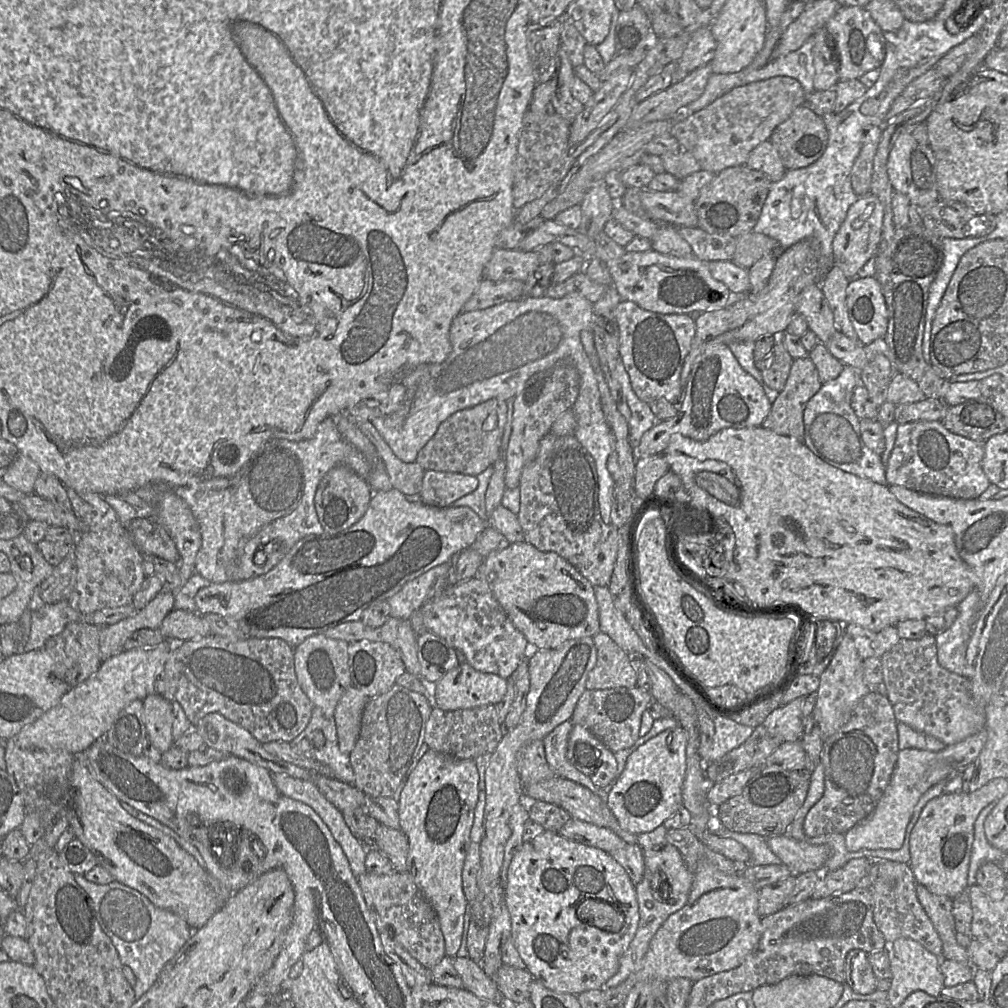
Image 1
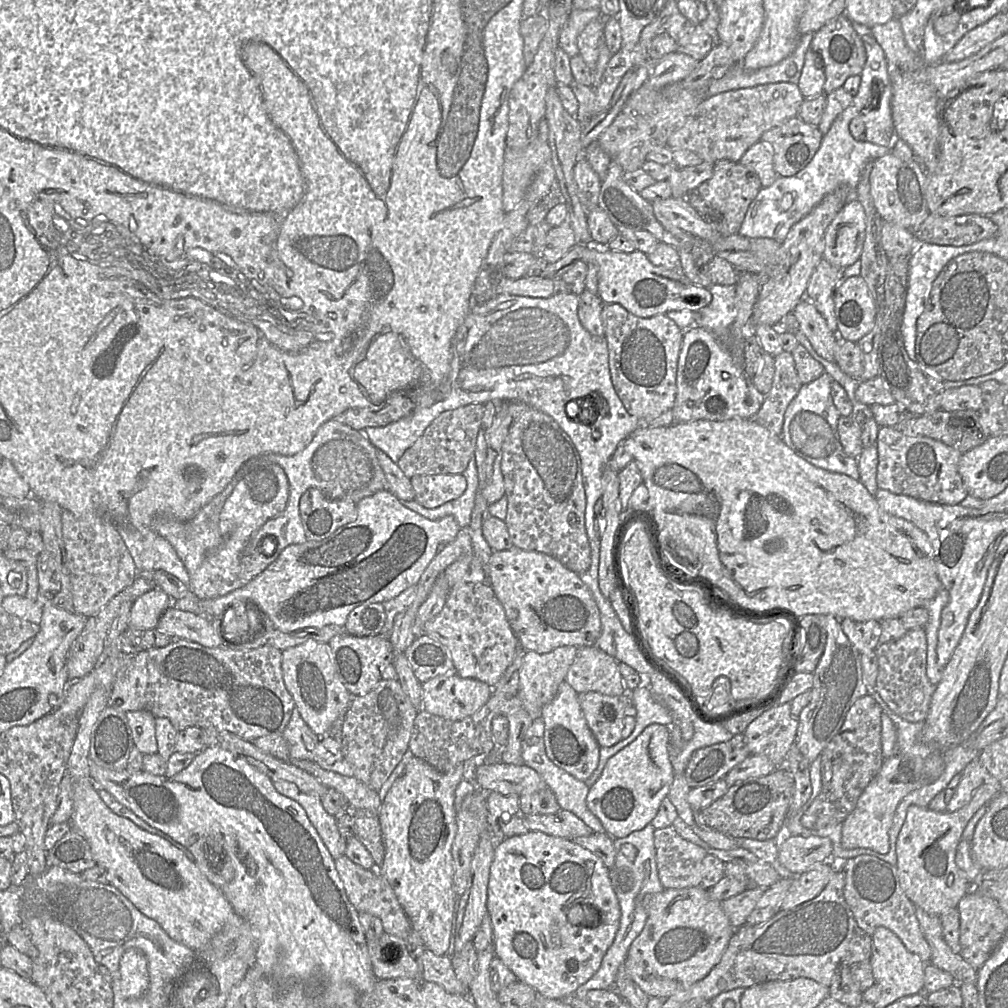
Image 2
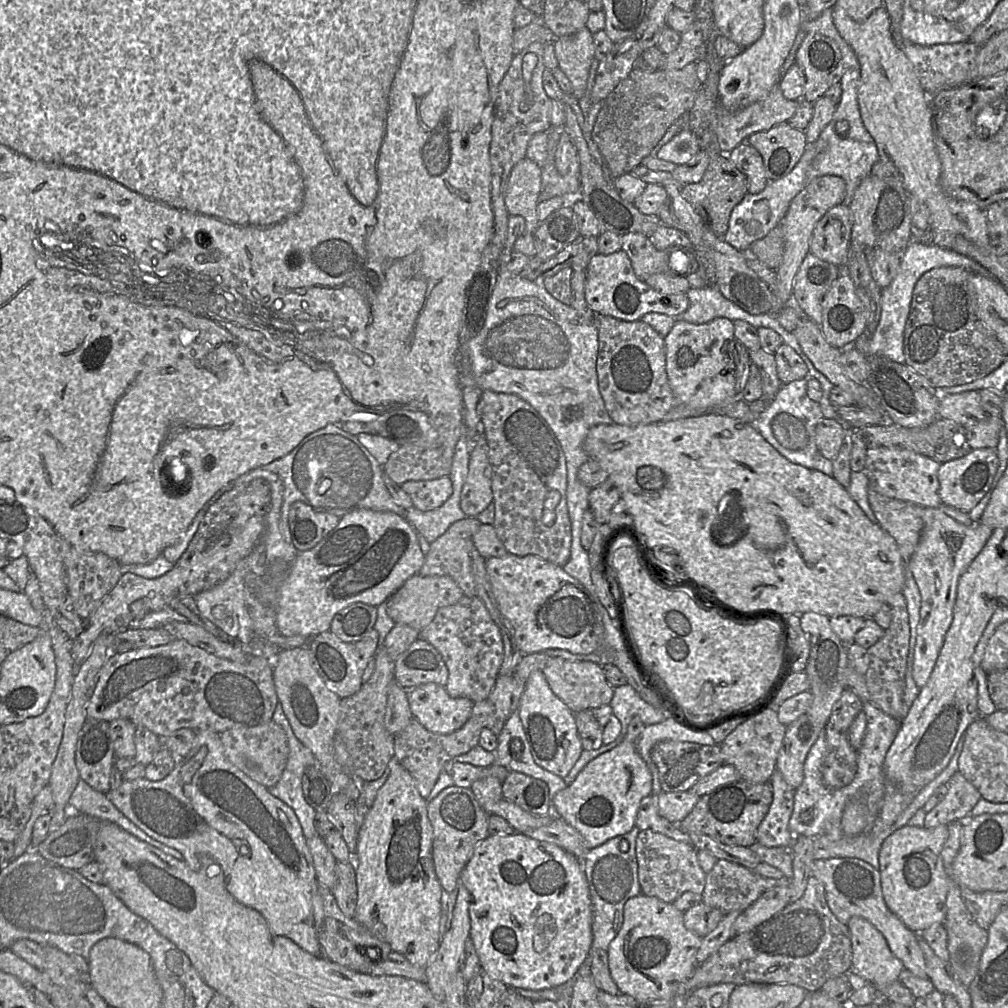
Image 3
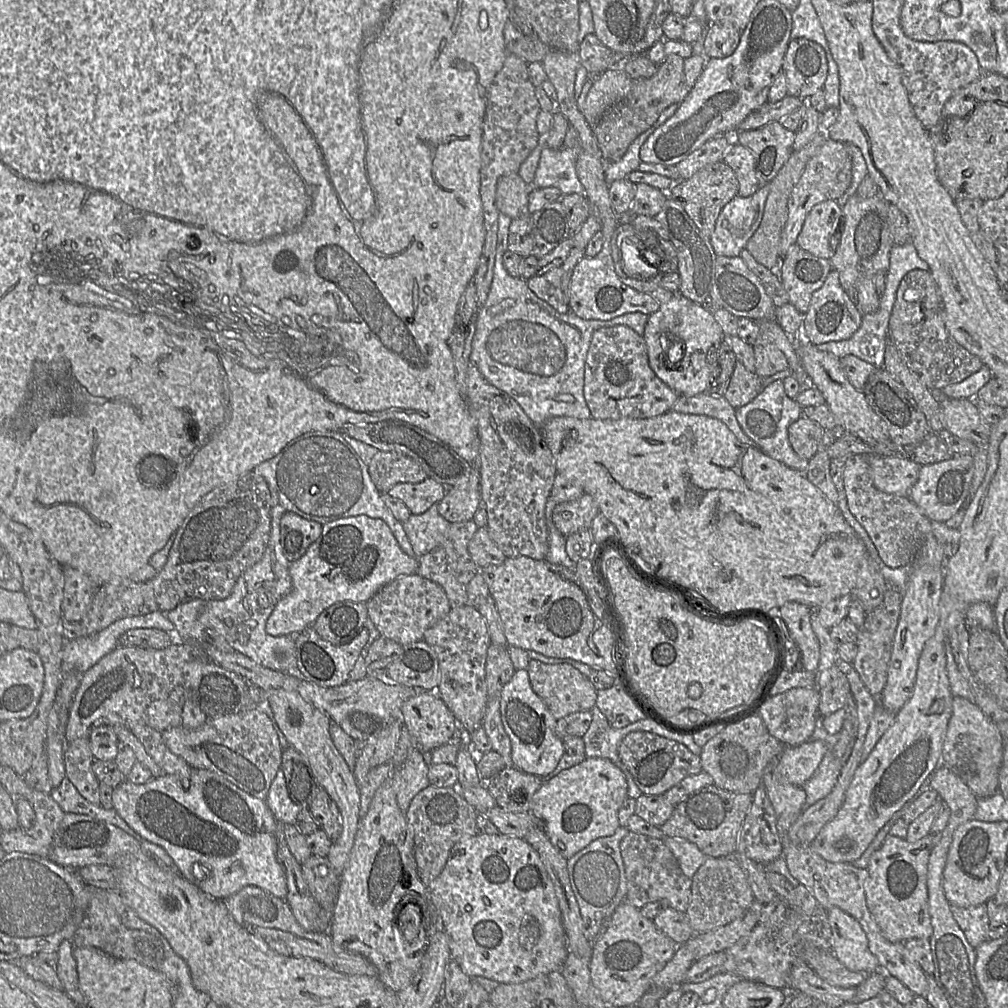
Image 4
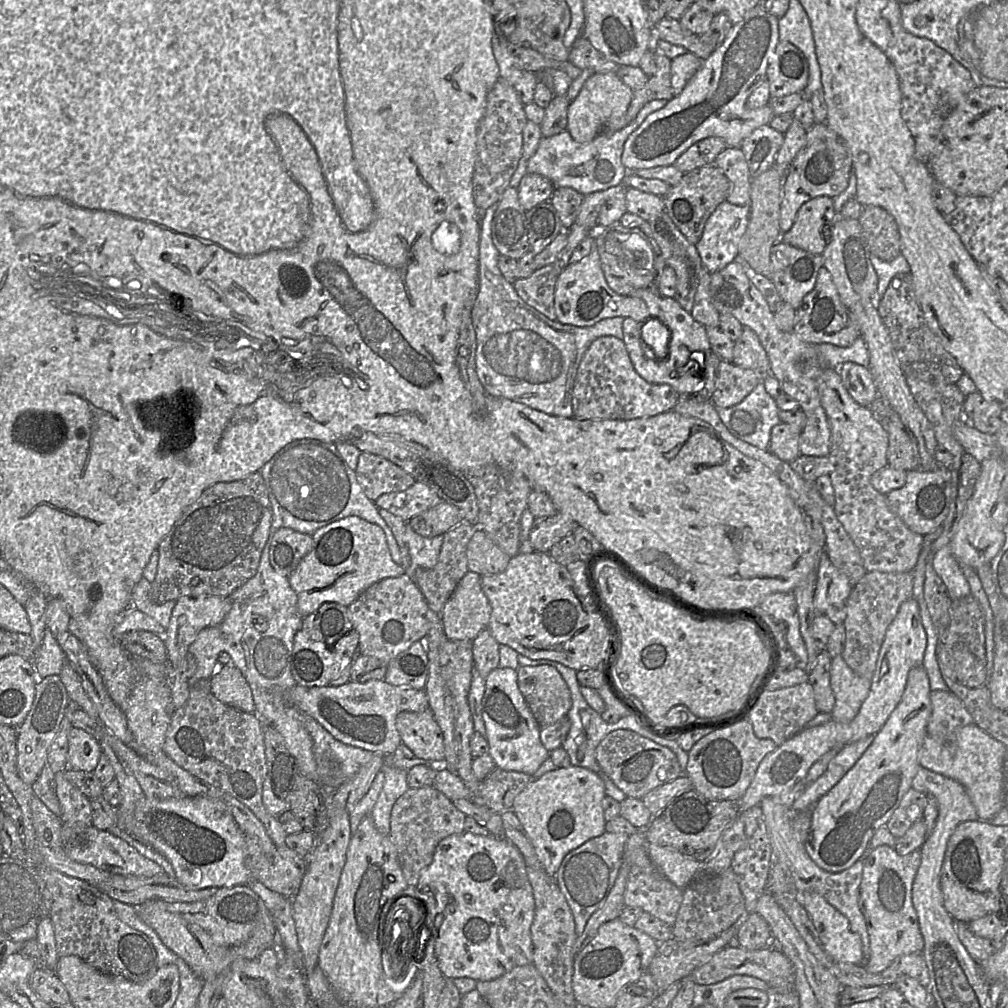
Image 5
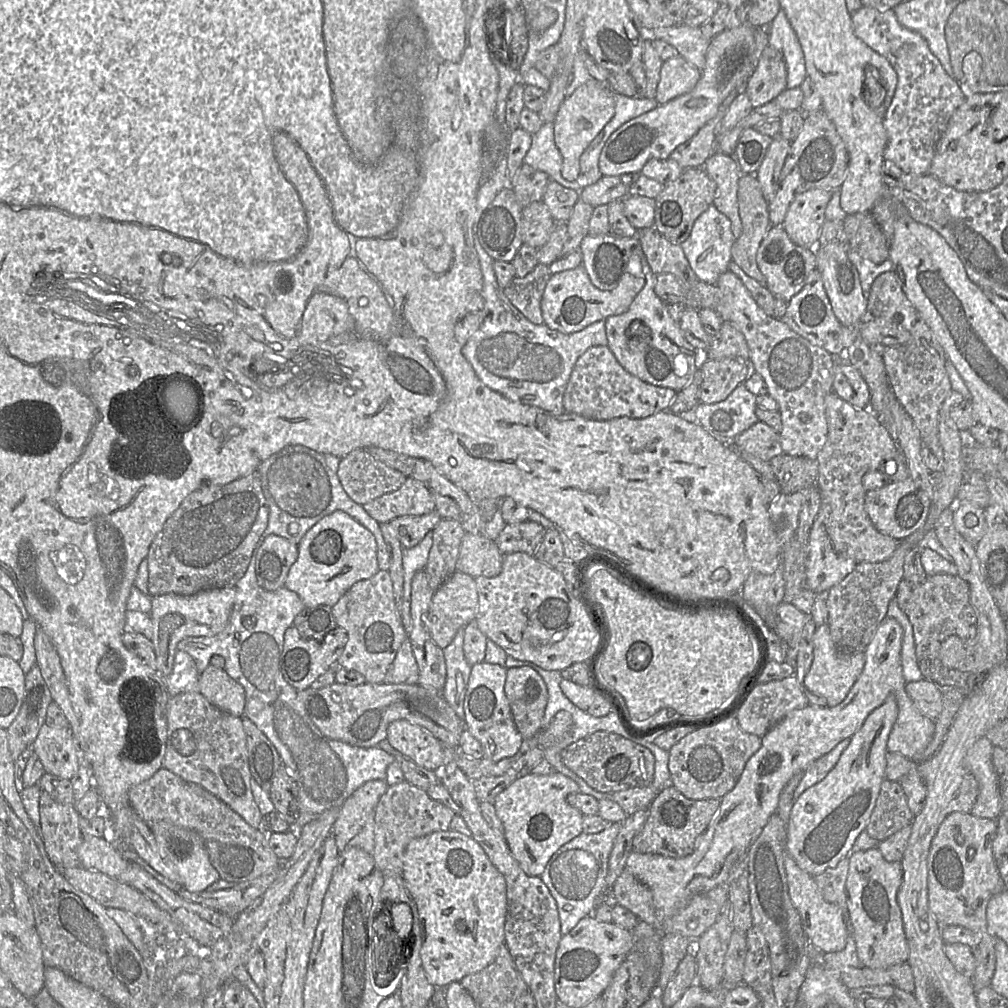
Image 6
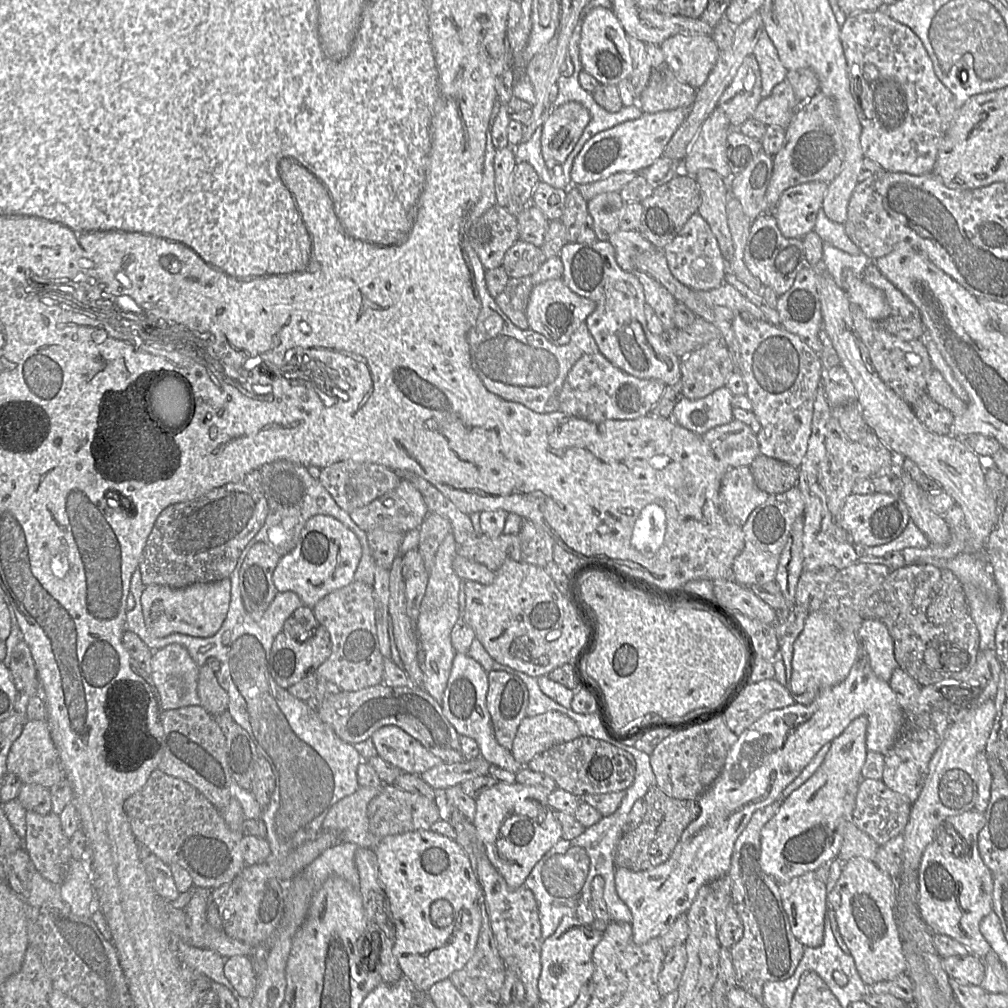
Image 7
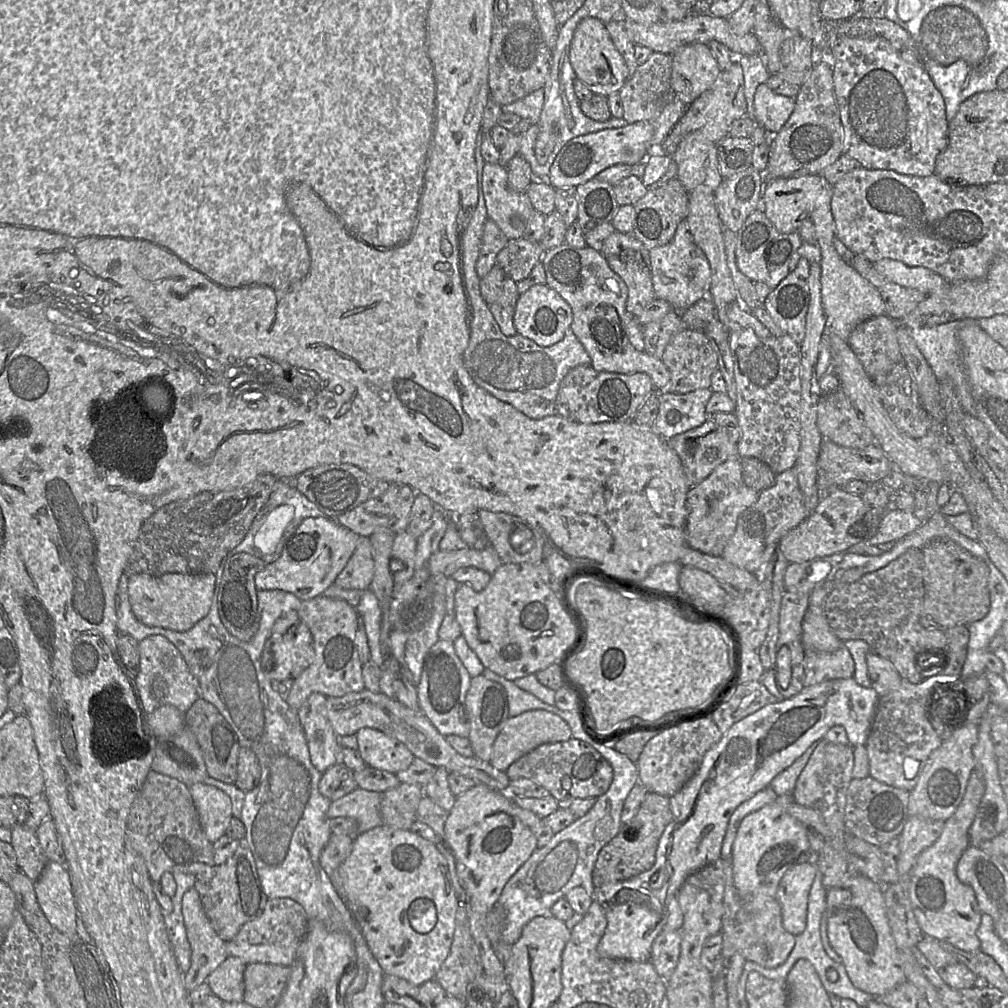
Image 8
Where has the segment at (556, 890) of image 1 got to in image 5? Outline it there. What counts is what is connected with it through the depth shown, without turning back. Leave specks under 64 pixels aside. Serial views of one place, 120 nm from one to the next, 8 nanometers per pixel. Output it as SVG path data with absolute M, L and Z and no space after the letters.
M463 832L443 839L415 888L420 891L420 899L425 906L424 924L429 929L426 938L433 940L437 964L446 979L494 980L514 967L532 964L533 889L523 855L504 837L483 837Z

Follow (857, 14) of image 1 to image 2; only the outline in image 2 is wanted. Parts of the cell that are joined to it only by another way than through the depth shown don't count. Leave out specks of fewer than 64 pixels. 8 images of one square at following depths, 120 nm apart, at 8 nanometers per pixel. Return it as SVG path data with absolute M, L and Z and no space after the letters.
M845 13L835 17L816 31L809 49L815 52L823 63L825 73L823 93L826 95L842 87L848 78L860 75L866 65L867 55L863 39Z

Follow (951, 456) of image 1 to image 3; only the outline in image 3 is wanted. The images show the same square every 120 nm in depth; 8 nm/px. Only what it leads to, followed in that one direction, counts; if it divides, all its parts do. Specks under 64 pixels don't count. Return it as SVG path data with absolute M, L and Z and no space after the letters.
M874 447L867 451L863 471L869 478L870 488L893 499L939 508L943 506L939 496L938 470L941 464L912 450L895 447Z

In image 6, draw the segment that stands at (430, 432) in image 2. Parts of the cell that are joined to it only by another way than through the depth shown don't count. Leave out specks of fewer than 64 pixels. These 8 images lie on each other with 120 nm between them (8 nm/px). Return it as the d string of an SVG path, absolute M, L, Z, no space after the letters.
M357 449L340 458L337 476L347 495L362 506L396 491L407 479L365 449Z

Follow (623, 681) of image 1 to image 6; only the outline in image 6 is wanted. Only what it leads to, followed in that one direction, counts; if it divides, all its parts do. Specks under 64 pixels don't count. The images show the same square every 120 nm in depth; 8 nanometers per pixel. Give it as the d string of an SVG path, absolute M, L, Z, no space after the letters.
M531 667L508 668L504 692L517 730L524 740L543 728L548 692L543 678Z

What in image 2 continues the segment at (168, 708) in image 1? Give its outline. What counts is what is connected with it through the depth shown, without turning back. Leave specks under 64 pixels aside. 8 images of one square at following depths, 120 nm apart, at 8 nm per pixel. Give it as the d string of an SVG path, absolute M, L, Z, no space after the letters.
M146 710L126 712L126 718L136 749L143 755L157 754L156 717Z

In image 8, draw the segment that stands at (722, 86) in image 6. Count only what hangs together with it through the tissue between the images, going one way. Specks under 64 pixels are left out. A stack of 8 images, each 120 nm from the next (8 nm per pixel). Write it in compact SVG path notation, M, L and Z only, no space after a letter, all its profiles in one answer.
M639 121L618 128L607 128L577 136L568 141L557 153L550 166L547 182L555 189L577 187L596 177L604 169L616 164L630 166L644 162L651 152L654 135L653 121Z

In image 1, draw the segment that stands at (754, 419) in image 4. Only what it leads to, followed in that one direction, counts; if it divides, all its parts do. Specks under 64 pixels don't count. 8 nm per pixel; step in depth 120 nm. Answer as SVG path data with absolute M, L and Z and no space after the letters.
M845 365L837 378L823 383L807 402L803 413L802 442L828 464L878 484L888 485L886 465L882 462L881 454L864 444L860 432L860 418L851 406L854 389L863 386L860 371Z

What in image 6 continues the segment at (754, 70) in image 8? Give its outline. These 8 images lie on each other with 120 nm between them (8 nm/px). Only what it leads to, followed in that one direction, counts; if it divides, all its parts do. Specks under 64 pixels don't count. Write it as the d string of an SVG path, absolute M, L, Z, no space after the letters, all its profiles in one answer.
M780 9L767 26L768 46L780 51L787 67L787 88L799 88L806 73L805 59L800 42L785 12Z

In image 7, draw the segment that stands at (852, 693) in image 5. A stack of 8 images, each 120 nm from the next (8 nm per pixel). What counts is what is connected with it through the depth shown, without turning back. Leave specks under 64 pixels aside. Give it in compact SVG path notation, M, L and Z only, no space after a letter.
M822 610L809 612L804 628L794 642L789 690L792 694L819 693L844 681L862 654L855 633L845 630Z

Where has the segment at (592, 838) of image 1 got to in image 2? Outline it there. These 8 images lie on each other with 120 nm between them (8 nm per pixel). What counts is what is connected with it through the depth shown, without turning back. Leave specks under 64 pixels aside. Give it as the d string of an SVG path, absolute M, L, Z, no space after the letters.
M560 810L551 815L519 815L529 831L539 831L547 835L573 840L594 833L583 820L570 811Z

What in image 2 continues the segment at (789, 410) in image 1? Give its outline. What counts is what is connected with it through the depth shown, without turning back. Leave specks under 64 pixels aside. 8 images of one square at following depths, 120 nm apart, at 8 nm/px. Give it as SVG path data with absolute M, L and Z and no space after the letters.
M782 352L775 356L775 372L770 391L765 395L754 420L774 434L779 435L784 420L784 414L803 385L800 381L793 355Z

